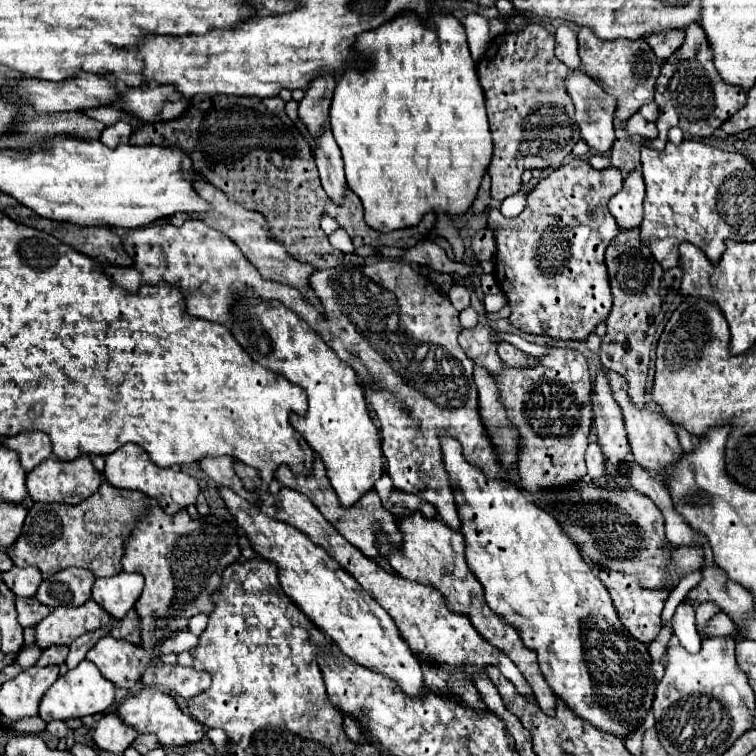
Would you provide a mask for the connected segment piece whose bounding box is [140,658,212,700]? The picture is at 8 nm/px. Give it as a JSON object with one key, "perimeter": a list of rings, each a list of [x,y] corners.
{"perimeter":[[[154,658],[148,662],[148,668],[144,670],[140,682],[150,688],[158,690],[170,690],[180,694],[182,698],[190,700],[198,696],[200,692],[208,690],[212,676],[208,672],[200,672],[194,668],[184,668],[184,666],[170,666],[164,662],[156,662]]]}

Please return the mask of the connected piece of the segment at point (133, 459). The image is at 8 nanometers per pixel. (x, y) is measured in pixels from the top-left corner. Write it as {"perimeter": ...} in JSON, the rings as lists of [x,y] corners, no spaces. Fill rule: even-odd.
{"perimeter":[[[124,444],[116,452],[108,454],[106,456],[106,468],[104,468],[102,474],[116,488],[138,490],[138,492],[144,492],[146,496],[158,500],[158,504],[168,514],[176,514],[176,512],[184,510],[186,506],[196,504],[196,498],[200,494],[200,486],[192,476],[188,476],[186,472],[182,472],[178,468],[160,468],[160,466],[156,466],[150,460],[150,456],[144,452],[144,448],[140,448],[138,444]]]}

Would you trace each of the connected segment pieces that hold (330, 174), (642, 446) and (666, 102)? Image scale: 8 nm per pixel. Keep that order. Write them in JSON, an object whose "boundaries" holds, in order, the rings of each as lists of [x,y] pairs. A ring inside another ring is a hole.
{"boundaries":[[[[324,126],[320,136],[316,138],[314,158],[316,158],[318,172],[320,172],[322,188],[334,202],[340,202],[344,198],[344,188],[346,188],[344,164],[342,164],[340,148],[336,146],[336,140],[328,126]]],[[[611,371],[608,372],[607,376],[610,384],[612,384],[612,390],[614,390],[614,398],[616,398],[616,402],[620,404],[628,442],[630,442],[634,460],[636,460],[642,468],[660,472],[666,464],[672,464],[672,462],[680,456],[680,450],[682,450],[680,444],[678,444],[678,438],[676,438],[676,432],[674,432],[670,420],[664,418],[662,412],[650,412],[646,406],[636,408],[636,404],[630,402],[628,382],[624,380],[624,376],[614,374],[614,372]]],[[[688,24],[684,44],[664,60],[660,68],[660,76],[656,80],[656,104],[660,108],[660,116],[656,120],[658,140],[656,148],[666,142],[666,134],[672,126],[680,126],[686,134],[694,138],[710,136],[728,116],[738,112],[746,104],[746,90],[740,86],[726,84],[716,72],[712,58],[698,56],[700,52],[700,26]]]]}

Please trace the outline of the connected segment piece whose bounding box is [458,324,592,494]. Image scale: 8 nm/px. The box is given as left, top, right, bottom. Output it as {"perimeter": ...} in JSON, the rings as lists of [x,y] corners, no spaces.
{"perimeter":[[[478,324],[462,330],[458,342],[478,366],[490,372],[500,388],[500,402],[508,410],[508,420],[516,428],[520,440],[518,474],[522,488],[536,494],[540,488],[554,488],[580,480],[580,476],[586,474],[584,452],[592,430],[592,380],[584,354],[570,348],[544,346],[546,354],[540,356],[534,366],[512,368],[498,356],[498,344],[494,342],[498,332],[498,328]]]}

